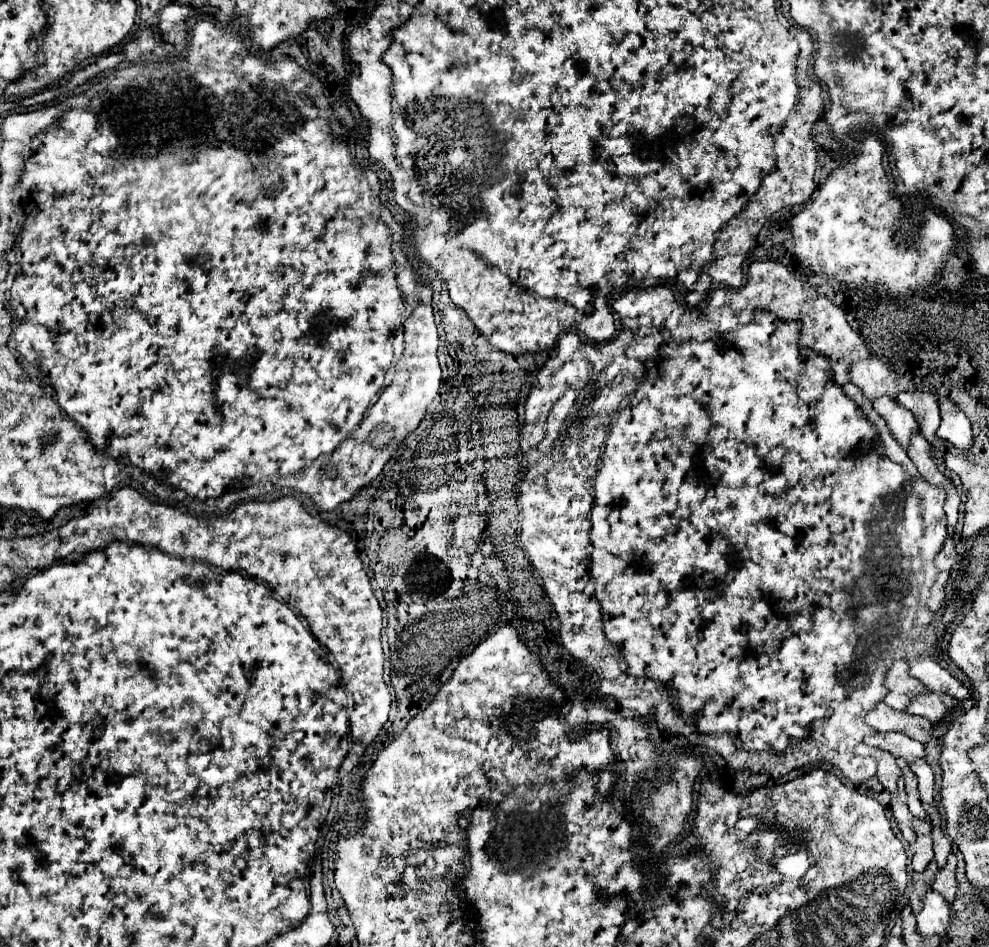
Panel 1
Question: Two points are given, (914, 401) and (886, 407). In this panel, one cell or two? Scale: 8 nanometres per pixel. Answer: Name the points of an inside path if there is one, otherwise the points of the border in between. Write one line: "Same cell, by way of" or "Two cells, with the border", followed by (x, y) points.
Two cells, with the border (895, 399), (897, 403), (900, 403), (902, 406), (904, 406), (904, 408), (907, 408), (910, 412), (913, 412), (916, 422), (919, 426), (918, 430)

